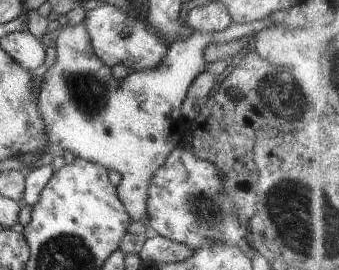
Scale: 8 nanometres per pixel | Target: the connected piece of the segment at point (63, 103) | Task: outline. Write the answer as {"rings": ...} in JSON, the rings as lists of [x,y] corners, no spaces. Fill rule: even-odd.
{"rings":[[[263,19],[245,24],[232,23],[227,29],[213,33],[192,31],[187,39],[168,44],[163,61],[155,69],[132,71],[121,81],[115,81],[111,69],[93,55],[87,23],[61,26],[50,38],[54,62],[45,69],[43,85],[35,101],[51,148],[69,151],[75,158],[119,173],[121,181],[116,187],[117,198],[130,221],[141,221],[146,225],[145,199],[149,177],[184,138],[188,122],[181,116],[180,108],[189,85],[205,70],[203,49],[209,44],[245,43],[253,32],[265,28],[259,21]]]}

